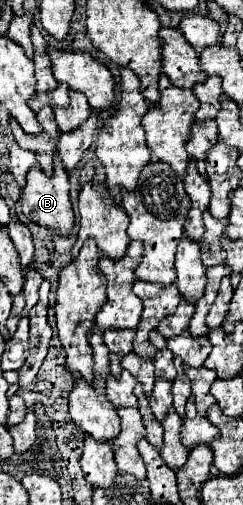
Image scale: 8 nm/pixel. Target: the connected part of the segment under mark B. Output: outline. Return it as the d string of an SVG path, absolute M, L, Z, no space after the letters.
M55 158L53 176L45 176L41 168L31 168L27 172L27 186L23 188L23 194L21 194L21 212L31 222L45 226L45 228L57 232L59 236L71 234L73 224L75 224L75 216L73 216L73 208L71 208L71 200L69 200L67 172L65 172L65 166L61 164L59 158Z

